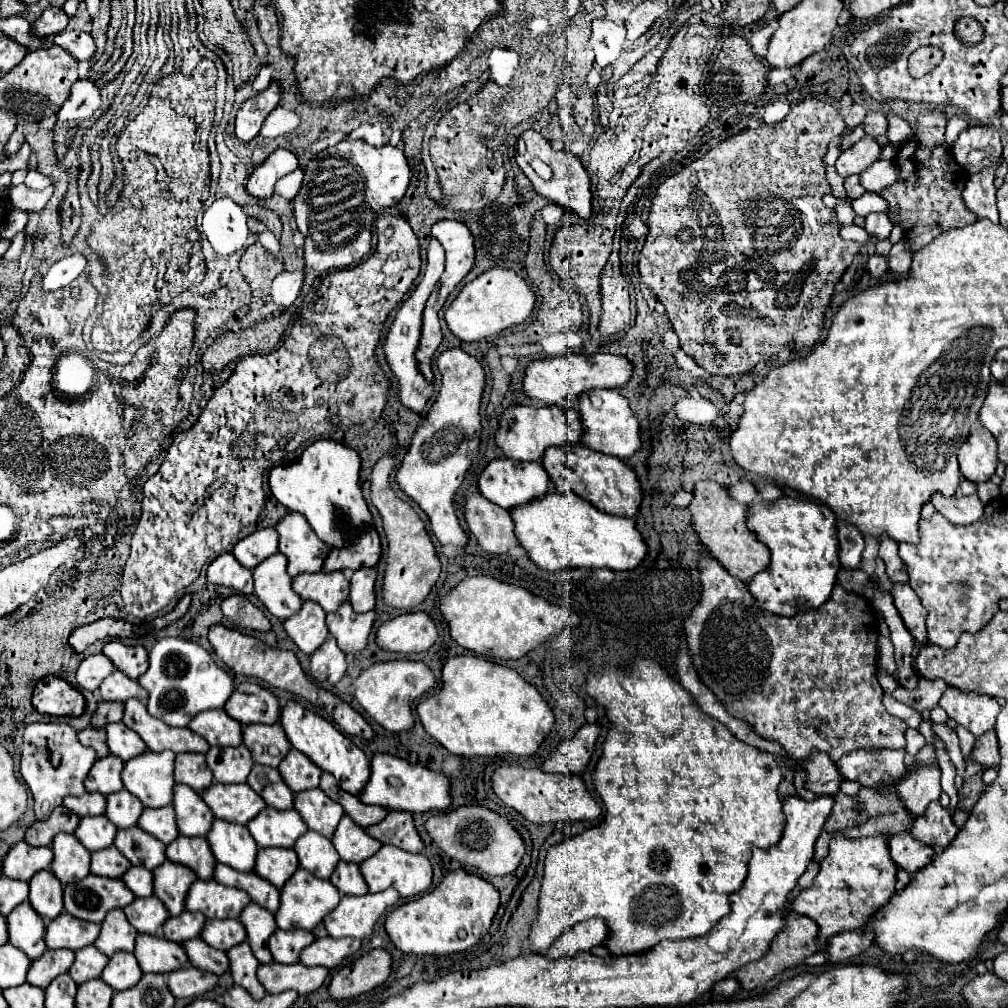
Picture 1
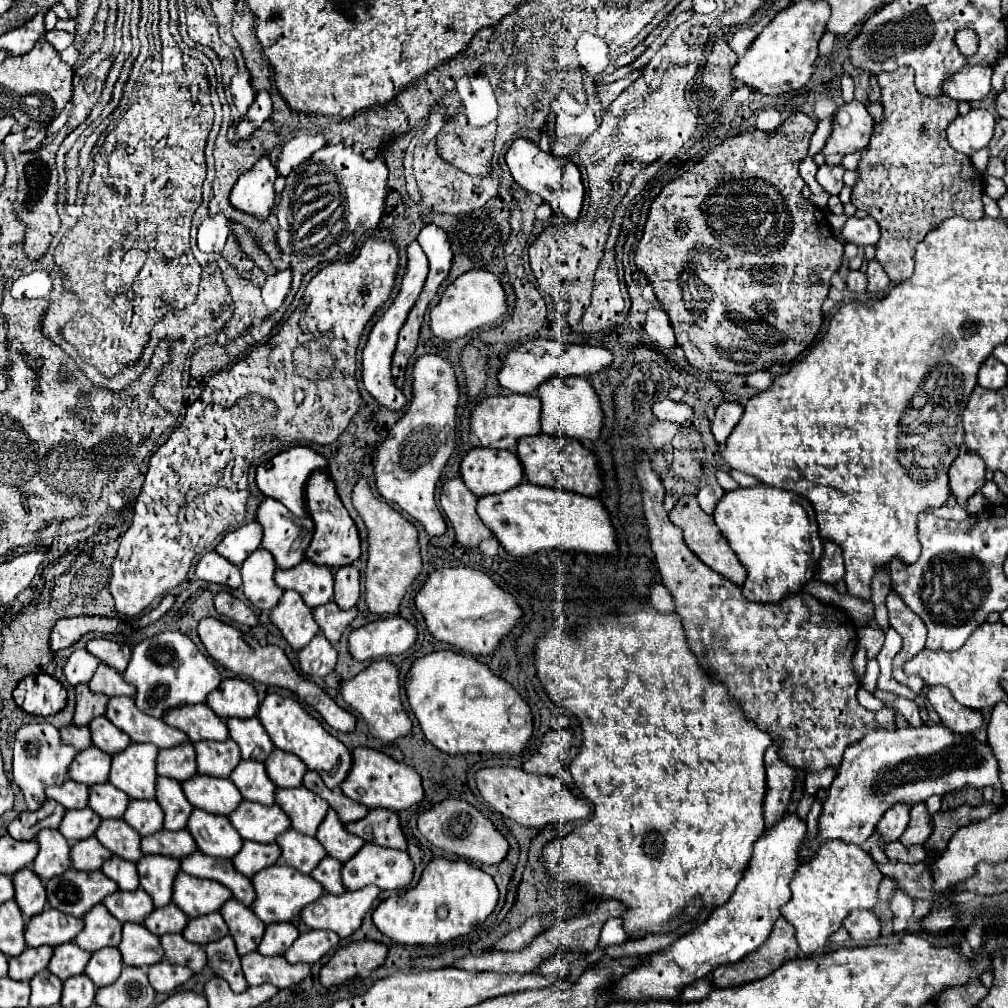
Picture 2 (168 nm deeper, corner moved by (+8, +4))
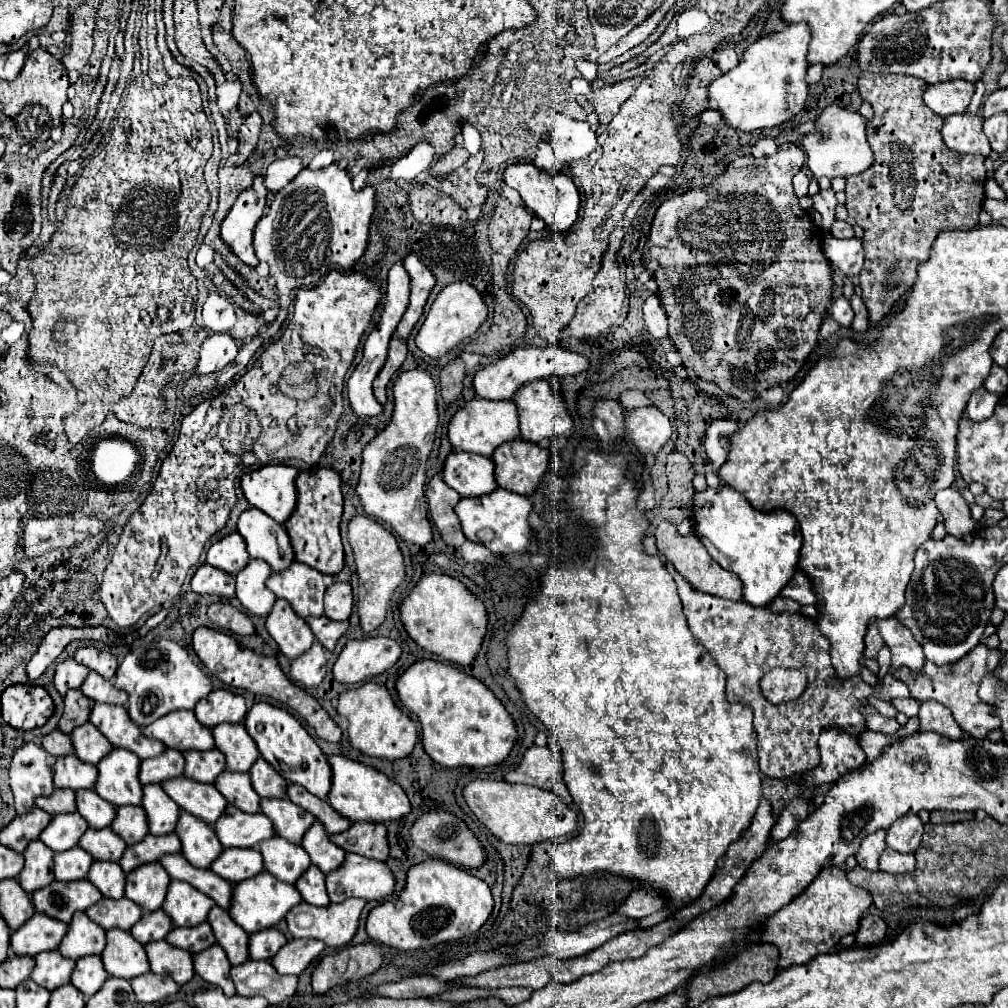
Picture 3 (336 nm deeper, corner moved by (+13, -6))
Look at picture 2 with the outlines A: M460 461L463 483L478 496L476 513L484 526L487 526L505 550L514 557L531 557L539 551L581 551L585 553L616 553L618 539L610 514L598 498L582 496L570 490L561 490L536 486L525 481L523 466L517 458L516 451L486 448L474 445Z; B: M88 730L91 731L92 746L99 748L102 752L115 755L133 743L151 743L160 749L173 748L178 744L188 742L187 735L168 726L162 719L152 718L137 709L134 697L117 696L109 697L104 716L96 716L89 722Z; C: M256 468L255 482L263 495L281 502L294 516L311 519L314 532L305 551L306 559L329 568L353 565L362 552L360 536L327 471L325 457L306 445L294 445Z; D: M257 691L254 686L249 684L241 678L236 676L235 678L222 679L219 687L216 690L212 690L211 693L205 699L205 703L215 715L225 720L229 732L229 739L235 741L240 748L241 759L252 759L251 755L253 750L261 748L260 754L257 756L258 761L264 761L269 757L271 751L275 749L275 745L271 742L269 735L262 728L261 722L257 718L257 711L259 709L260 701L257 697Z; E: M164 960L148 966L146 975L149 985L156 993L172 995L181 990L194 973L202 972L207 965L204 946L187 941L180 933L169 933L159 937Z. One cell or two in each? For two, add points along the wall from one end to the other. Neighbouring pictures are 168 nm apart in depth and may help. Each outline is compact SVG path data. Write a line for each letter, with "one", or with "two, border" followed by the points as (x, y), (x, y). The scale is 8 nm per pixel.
A: two, border (524, 481), (503, 491), (478, 497)
B: two, border (104, 716), (118, 728), (131, 741)
C: two, border (326, 470), (316, 469), (306, 481), (303, 500), (308, 516)
D: two, border (255, 715), (249, 717), (233, 716), (224, 719)
E: two, border (164, 959), (171, 964), (185, 965), (194, 972)

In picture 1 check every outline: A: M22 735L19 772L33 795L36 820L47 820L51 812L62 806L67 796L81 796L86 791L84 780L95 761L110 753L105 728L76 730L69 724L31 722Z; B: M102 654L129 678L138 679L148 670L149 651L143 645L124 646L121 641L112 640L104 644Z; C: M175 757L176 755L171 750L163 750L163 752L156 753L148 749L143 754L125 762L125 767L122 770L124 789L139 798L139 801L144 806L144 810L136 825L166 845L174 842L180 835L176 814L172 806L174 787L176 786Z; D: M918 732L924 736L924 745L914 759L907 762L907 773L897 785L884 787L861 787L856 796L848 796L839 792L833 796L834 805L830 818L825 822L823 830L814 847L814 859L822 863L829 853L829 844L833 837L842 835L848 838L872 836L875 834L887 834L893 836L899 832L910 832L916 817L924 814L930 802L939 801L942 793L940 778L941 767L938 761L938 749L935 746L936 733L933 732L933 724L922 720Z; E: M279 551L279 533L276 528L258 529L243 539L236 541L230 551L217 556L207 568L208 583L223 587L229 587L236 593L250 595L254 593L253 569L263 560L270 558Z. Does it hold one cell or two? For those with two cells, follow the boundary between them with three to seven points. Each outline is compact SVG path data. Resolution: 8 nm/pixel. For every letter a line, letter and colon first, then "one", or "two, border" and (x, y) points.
A: two, border (78, 731), (78, 739), (84, 745), (89, 745), (94, 750), (97, 759)
B: one
C: two, border (171, 805), (165, 805), (161, 808), (144, 808)
D: two, border (896, 785), (895, 789), (898, 796), (915, 817)
E: two, border (231, 550), (231, 553), (241, 563), (252, 570)

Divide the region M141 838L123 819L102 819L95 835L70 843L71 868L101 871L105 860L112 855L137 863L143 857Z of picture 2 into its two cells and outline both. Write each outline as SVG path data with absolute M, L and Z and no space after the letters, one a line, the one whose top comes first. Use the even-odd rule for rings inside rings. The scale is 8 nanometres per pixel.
M102 819L94 836L111 855L134 863L143 857L140 850L141 835L123 819Z
M94 835L70 843L70 864L71 868L75 870L101 871L105 860L110 856L112 856L111 852Z

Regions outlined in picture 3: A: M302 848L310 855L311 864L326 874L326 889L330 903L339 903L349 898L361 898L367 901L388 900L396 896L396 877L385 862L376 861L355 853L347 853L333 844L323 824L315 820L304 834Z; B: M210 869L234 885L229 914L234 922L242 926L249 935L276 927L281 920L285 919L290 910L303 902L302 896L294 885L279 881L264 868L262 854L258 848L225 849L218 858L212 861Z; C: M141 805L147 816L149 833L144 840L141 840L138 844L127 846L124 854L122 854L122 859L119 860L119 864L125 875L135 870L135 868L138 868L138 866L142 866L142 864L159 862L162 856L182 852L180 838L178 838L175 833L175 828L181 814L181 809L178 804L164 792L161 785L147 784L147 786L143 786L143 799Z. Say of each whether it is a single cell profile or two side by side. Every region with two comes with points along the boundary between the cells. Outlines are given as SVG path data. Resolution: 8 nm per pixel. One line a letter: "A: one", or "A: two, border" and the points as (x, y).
A: two, border (346, 852), (345, 858), (338, 867), (326, 875)
B: two, border (265, 869), (251, 877), (238, 881), (234, 885)
C: two, border (148, 833), (154, 835), (174, 833)

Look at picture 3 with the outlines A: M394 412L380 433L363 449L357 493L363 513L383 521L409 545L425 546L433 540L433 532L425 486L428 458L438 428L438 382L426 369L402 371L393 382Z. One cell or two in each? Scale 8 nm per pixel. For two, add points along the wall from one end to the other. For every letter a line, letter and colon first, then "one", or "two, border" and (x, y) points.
A: one

